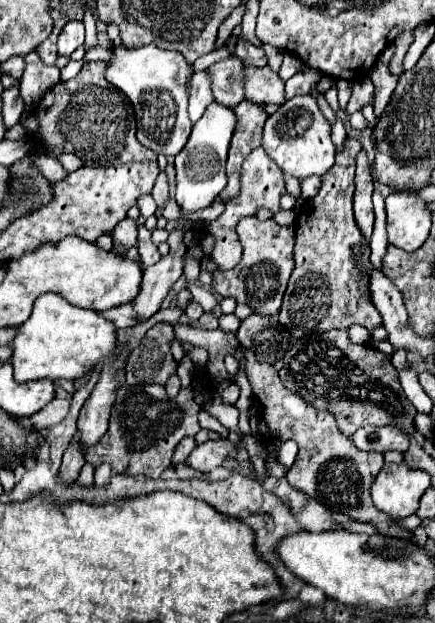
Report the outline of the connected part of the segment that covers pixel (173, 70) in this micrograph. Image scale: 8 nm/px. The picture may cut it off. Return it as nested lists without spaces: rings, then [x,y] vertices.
[[[124,45],[112,47],[112,59],[104,69],[106,81],[124,91],[132,101],[138,125],[138,141],[162,155],[178,155],[190,137],[192,123],[188,119],[188,93],[186,81],[192,77],[190,63],[176,51],[164,51],[154,45],[142,49],[126,49]]]

